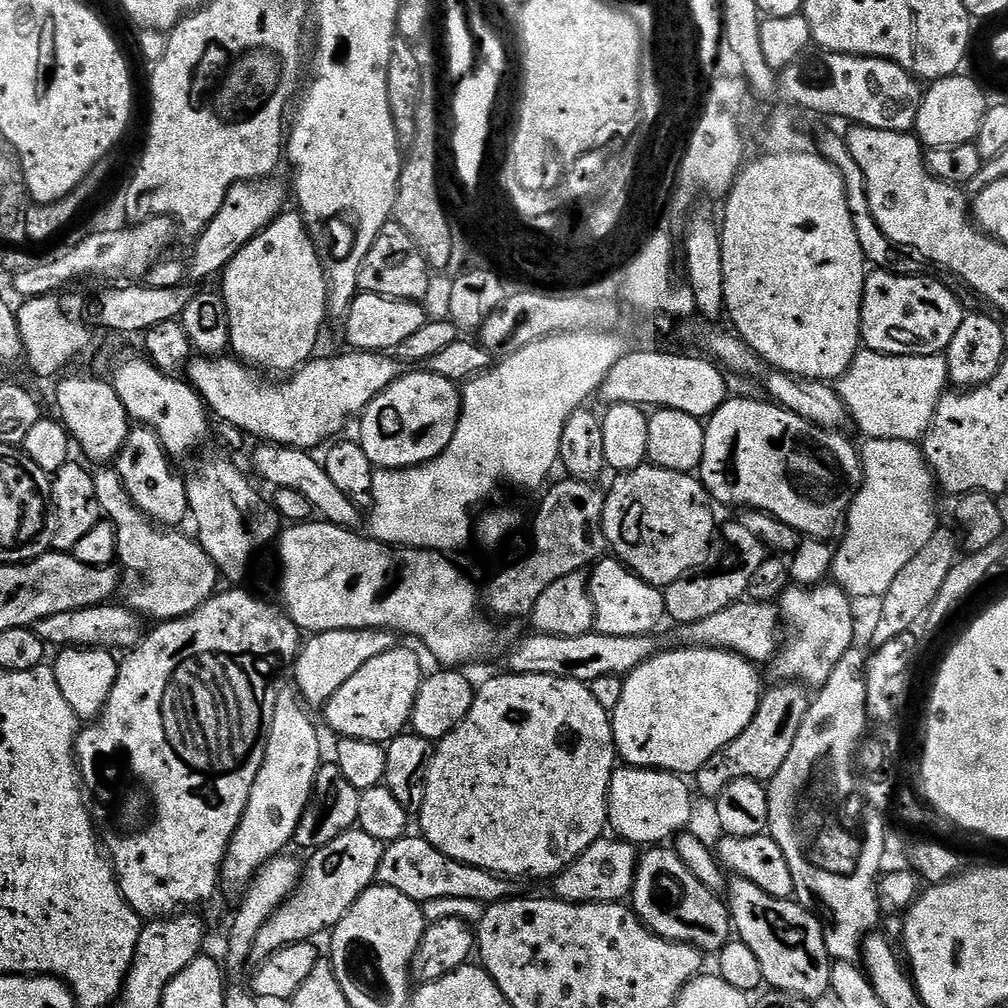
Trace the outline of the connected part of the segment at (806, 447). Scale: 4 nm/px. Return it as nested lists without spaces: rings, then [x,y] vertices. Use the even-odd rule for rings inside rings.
[[[729,398],[725,400],[723,406],[713,416],[707,417],[704,430],[704,453],[698,469],[698,479],[704,485],[709,497],[717,505],[729,504],[730,507],[736,508],[735,510],[765,512],[774,518],[778,518],[778,522],[786,522],[786,526],[790,526],[794,531],[799,532],[801,537],[828,538],[831,537],[830,534],[835,528],[837,531],[838,525],[845,519],[849,504],[852,503],[856,492],[859,491],[863,478],[861,453],[858,451],[857,445],[852,445],[844,435],[845,433],[840,430],[829,430],[822,426],[814,426],[810,422],[806,422],[806,418],[798,418],[798,414],[790,414],[775,402]]]

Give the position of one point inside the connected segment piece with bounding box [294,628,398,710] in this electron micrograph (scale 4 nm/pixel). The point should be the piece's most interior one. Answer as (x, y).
(327, 660)

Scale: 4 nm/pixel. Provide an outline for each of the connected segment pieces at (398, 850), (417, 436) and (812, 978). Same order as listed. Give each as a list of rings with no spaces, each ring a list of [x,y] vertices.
[[[420,834],[406,835],[385,847],[382,862],[378,862],[376,879],[398,890],[398,894],[406,894],[406,898],[421,906],[438,898],[466,898],[487,906],[499,900],[507,900],[513,895],[511,879],[487,872],[478,866],[458,862],[442,854],[442,850],[435,848]]]
[[[427,370],[409,372],[371,400],[358,420],[358,443],[377,469],[412,468],[438,458],[450,446],[460,421],[462,392],[457,381]]]
[[[732,878],[728,881],[728,894],[726,897],[728,910],[732,914],[732,927],[735,935],[757,956],[762,965],[762,978],[769,989],[778,992],[789,992],[798,998],[809,1002],[820,1000],[829,995],[832,983],[830,982],[830,970],[833,959],[826,950],[824,941],[824,924],[819,916],[808,911],[807,908],[797,904],[795,899],[779,900],[766,890],[754,886],[754,882]]]

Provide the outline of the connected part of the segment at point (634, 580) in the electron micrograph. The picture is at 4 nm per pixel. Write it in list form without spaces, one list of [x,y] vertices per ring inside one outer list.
[[[601,558],[591,565],[588,589],[594,602],[595,631],[602,634],[647,636],[657,631],[660,619],[665,619],[663,591],[648,584],[615,558]]]

